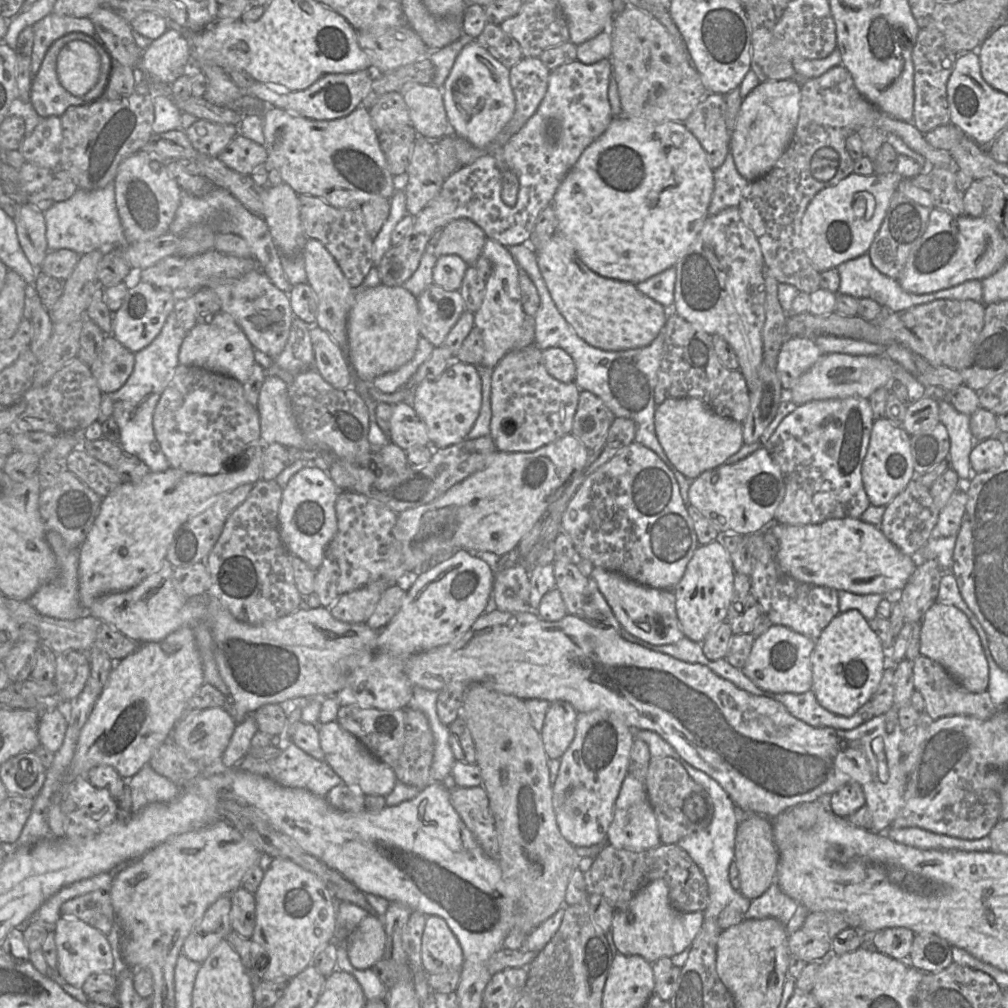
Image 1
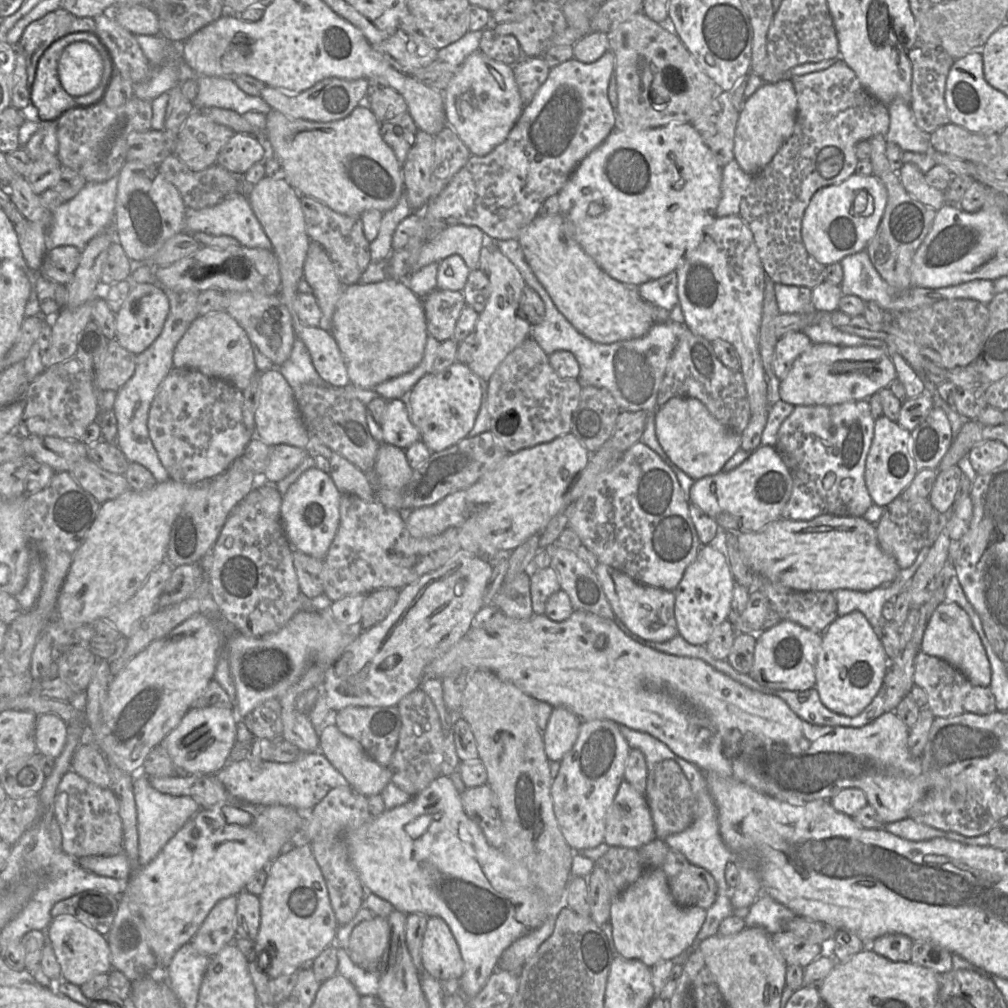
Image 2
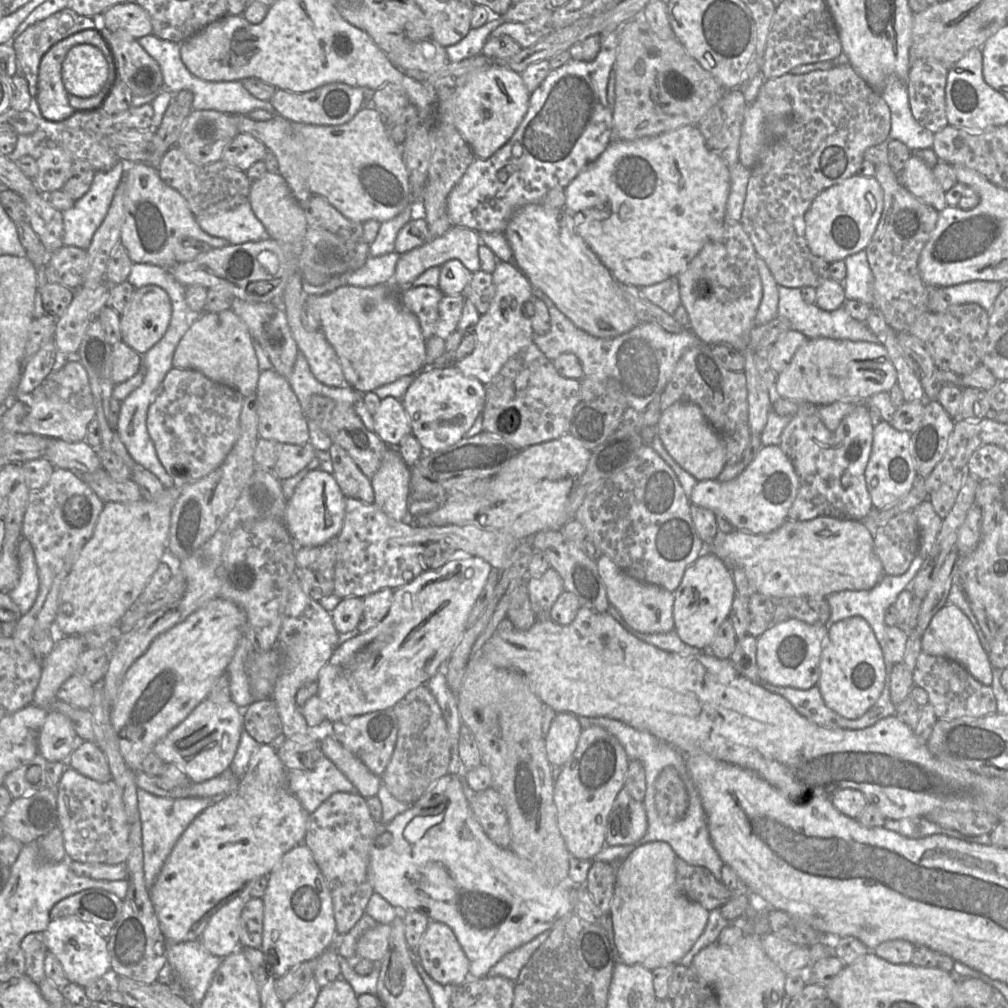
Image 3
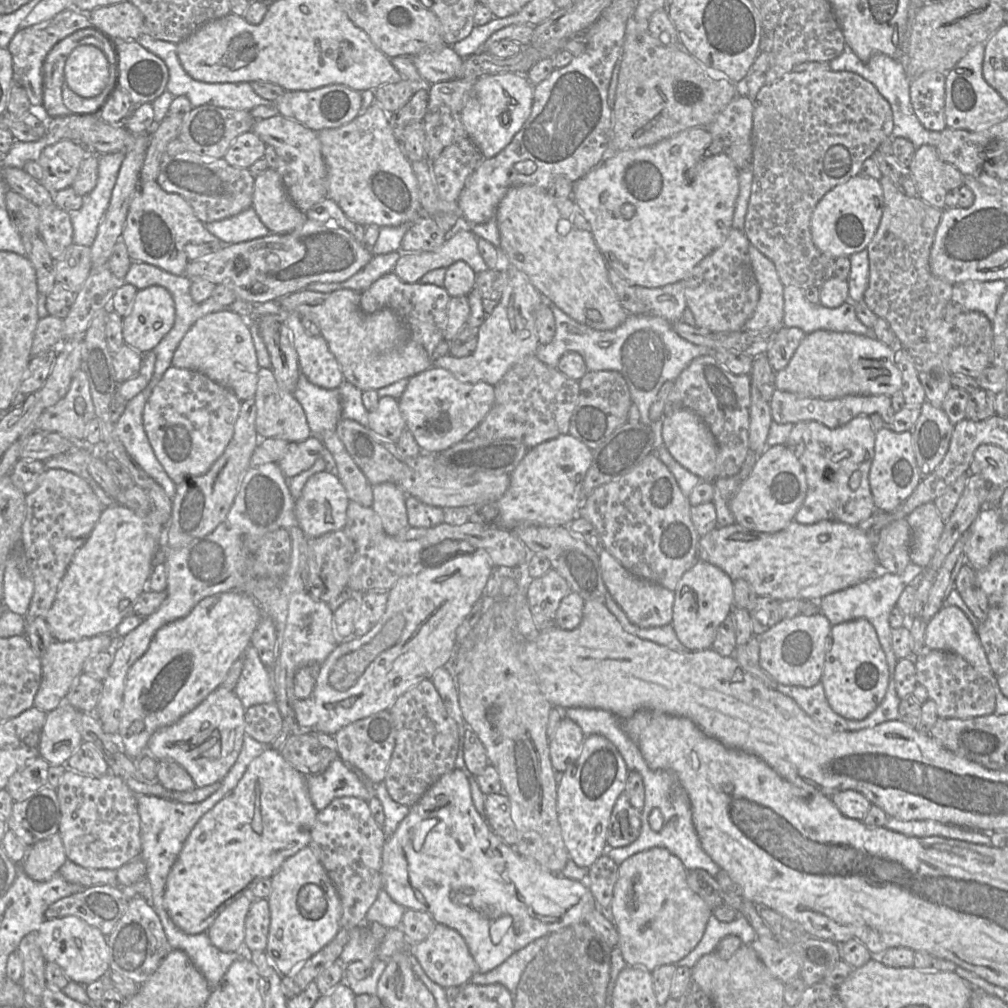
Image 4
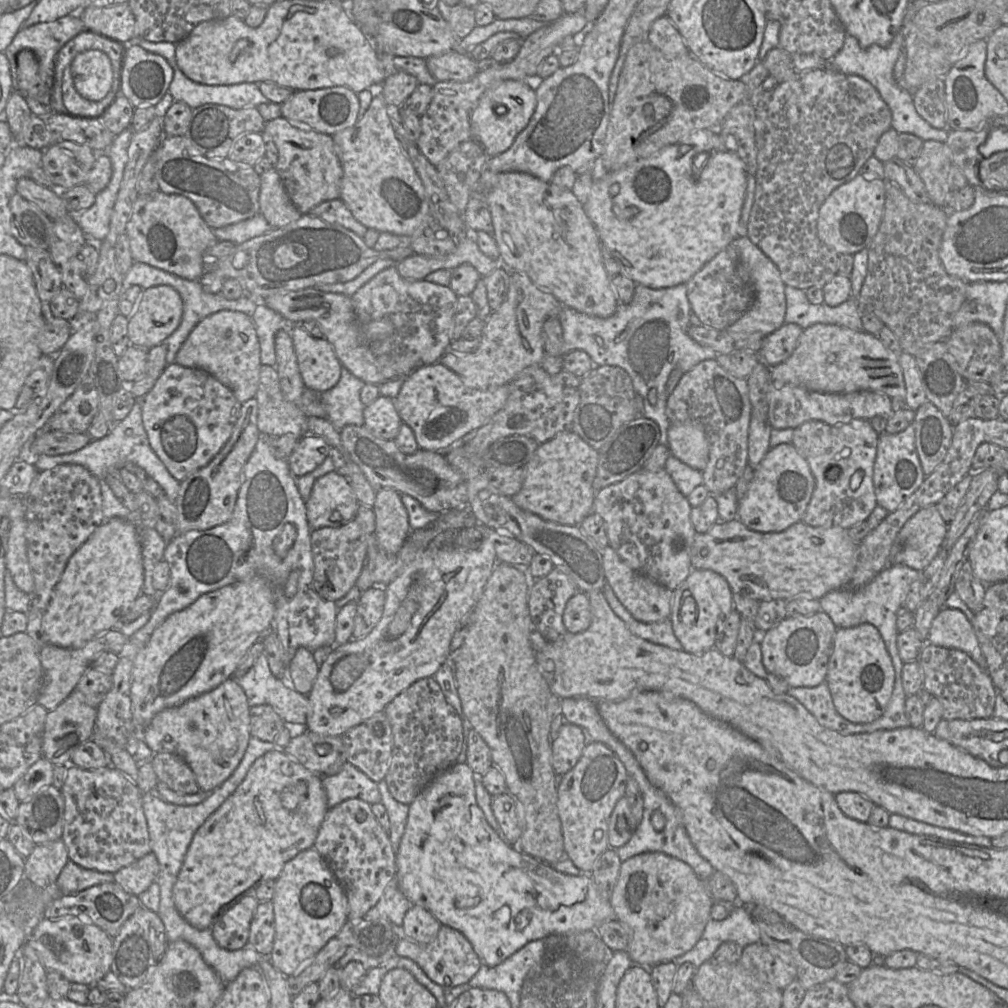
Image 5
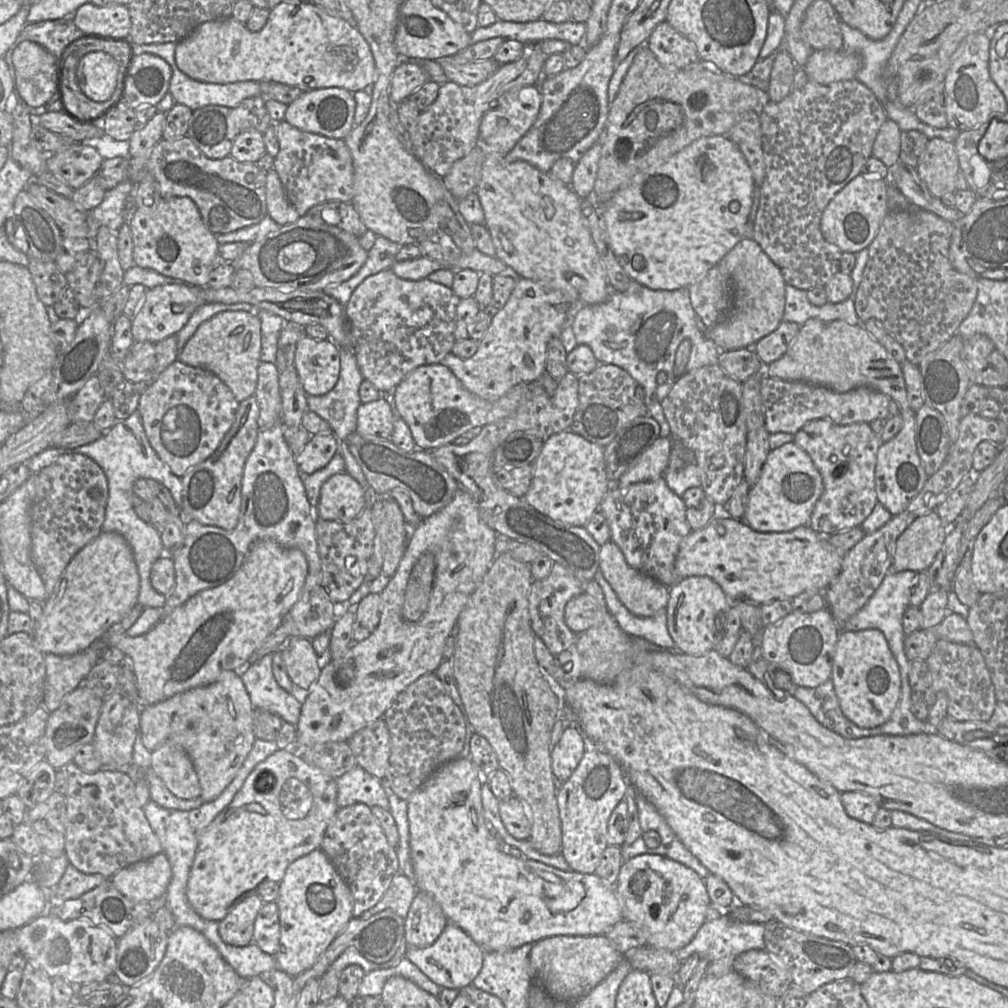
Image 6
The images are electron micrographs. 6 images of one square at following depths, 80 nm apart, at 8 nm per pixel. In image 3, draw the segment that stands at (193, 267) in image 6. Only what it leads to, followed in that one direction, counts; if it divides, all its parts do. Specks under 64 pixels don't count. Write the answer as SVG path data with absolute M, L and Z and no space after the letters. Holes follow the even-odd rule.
M144 162L126 164L125 221L120 243L133 263L149 263L170 269L177 264L174 257L175 246L186 238L205 242L212 248L237 245L206 233L198 225L184 197L161 179L157 168Z

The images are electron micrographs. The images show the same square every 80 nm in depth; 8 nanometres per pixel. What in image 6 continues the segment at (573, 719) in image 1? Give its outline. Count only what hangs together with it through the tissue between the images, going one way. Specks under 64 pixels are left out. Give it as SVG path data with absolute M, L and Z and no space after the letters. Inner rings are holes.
M566 727L558 743L551 749L552 772L559 782L565 782L580 763L586 752L583 743L583 733L578 727Z

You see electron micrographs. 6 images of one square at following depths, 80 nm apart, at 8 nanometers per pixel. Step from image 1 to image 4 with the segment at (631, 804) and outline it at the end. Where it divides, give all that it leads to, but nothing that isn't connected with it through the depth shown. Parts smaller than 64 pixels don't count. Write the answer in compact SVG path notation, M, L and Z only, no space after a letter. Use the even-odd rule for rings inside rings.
M623 792L616 800L607 829L607 848L624 847L634 842L641 830L641 811L635 809Z

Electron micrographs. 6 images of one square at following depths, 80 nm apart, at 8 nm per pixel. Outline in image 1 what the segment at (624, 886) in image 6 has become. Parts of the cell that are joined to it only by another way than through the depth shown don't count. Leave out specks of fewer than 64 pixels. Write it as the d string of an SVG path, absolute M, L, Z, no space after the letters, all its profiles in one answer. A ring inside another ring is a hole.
M657 879L637 892L625 908L614 912L611 932L619 953L627 956L639 955L647 962L653 964L662 957L671 958L681 953L684 949L690 948L693 940L700 931L703 921L703 912L677 911L670 903L669 890L666 882L662 879Z

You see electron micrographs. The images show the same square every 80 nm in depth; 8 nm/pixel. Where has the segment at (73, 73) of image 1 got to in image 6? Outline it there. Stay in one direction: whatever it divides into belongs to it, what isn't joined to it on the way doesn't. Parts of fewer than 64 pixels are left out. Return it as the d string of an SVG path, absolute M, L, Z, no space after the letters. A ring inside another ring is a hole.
M88 51L79 58L75 77L83 95L97 102L108 100L117 85L118 63L104 51Z

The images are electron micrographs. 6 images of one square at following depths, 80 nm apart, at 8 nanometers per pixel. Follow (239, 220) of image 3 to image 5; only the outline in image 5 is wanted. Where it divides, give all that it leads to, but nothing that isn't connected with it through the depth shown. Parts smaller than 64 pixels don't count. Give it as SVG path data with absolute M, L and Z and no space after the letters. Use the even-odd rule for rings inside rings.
M258 213L252 218L230 224L221 228L212 229L213 235L218 241L231 241L235 245L246 242L254 237L269 233L273 228L265 219Z

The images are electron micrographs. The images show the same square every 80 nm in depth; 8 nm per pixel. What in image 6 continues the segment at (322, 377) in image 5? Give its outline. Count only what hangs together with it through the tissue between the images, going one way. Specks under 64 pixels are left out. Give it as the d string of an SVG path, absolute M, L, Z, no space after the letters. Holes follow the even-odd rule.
M306 334L297 343L294 365L307 395L325 395L340 376L339 348L330 339L316 340Z

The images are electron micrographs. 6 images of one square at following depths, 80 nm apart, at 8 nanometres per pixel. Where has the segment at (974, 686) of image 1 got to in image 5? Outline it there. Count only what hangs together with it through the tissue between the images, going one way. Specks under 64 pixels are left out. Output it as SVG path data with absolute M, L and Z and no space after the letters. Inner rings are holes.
M943 607L932 622L928 643L958 649L968 654L983 670L987 661L971 622L958 609Z

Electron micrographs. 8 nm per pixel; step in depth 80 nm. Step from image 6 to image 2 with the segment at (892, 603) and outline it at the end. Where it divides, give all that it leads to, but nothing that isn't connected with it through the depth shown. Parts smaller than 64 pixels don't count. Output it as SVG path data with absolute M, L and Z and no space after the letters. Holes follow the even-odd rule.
M929 546L923 547L913 564L900 570L897 577L886 586L877 587L870 591L838 589L833 591L837 602L838 616L844 616L852 611L860 611L865 615L873 629L883 624L882 608L887 601L892 601L903 591L912 579L916 570L925 560Z

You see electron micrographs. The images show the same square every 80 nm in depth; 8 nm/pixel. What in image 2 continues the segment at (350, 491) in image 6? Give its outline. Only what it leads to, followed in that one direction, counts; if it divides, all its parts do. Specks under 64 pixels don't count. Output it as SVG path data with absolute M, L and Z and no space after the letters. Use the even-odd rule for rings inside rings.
M311 467L290 485L280 509L284 532L294 550L324 559L339 527L341 493L330 475Z

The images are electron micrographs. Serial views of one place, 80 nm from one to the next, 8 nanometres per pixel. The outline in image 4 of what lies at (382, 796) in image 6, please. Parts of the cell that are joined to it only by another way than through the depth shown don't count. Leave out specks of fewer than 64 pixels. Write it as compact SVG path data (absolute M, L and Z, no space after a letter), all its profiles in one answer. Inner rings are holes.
M336 758L320 774L308 775L306 784L315 808L326 808L335 798L344 796L357 797L368 801L373 795L373 786L355 769Z

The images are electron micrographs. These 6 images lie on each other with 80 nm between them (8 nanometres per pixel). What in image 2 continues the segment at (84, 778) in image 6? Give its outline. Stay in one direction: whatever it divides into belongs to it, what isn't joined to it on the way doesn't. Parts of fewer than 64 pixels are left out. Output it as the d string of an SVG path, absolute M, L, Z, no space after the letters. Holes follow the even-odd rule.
M69 770L58 786L54 815L62 833L62 850L80 859L87 856L114 856L123 852L123 828L119 804L111 788L102 788Z

